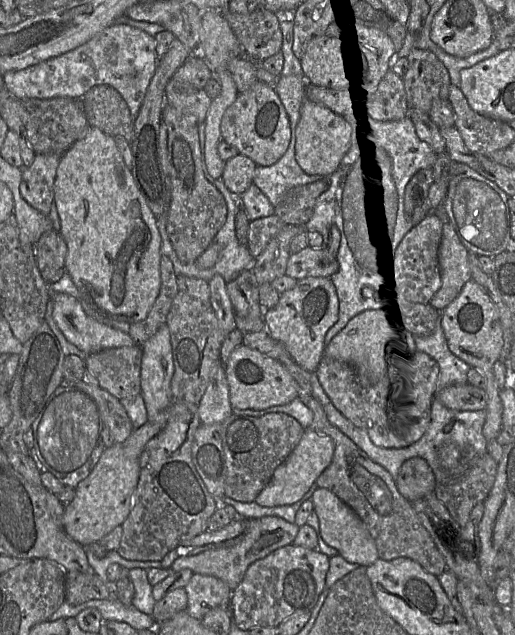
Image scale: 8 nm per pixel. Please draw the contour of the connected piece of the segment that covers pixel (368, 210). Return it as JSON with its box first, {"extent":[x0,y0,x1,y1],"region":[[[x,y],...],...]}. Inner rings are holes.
{"extent":[253,115,438,344],"region":[[[377,115],[367,119],[350,120],[351,142],[349,151],[345,154],[338,169],[328,177],[306,174],[295,160],[295,133],[286,152],[270,166],[256,166],[253,183],[276,206],[283,194],[296,186],[306,185],[317,180],[327,180],[328,187],[317,198],[311,218],[304,224],[306,231],[317,231],[329,240],[329,230],[332,225],[338,227],[341,235],[336,255],[339,263],[338,271],[330,277],[338,298],[337,322],[327,331],[324,344],[330,341],[355,316],[365,312],[390,312],[390,307],[384,296],[384,285],[393,278],[393,259],[404,234],[411,227],[404,213],[404,192],[412,176],[422,168],[432,168],[438,153],[421,140],[415,130],[415,125],[409,115],[399,120],[388,120]]]}

